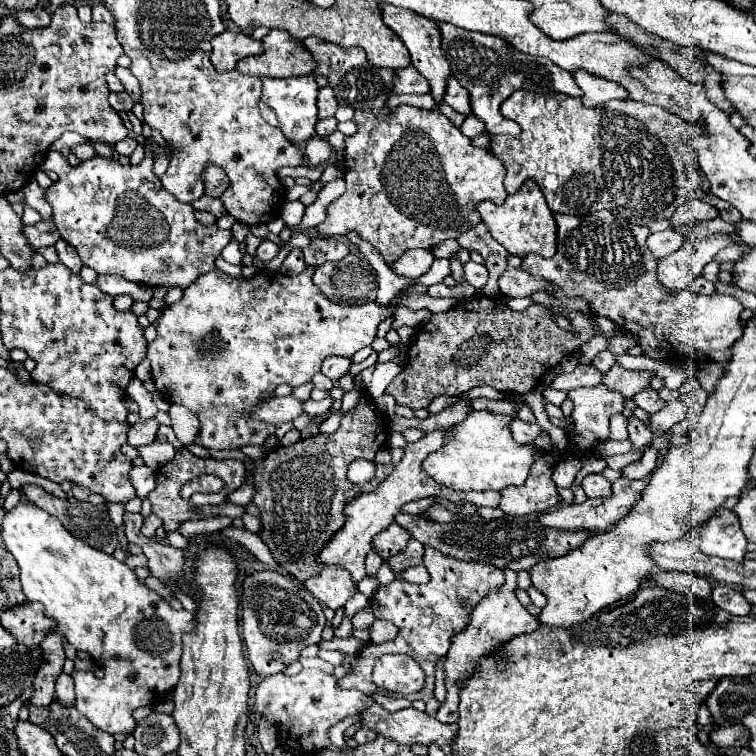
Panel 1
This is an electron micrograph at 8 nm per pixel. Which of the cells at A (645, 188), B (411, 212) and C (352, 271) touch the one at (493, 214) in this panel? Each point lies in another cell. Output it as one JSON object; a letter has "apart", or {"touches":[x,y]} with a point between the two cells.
{"A":{"touches":[540,191]},"B":{"touches":[492,203]},"C":"apart"}

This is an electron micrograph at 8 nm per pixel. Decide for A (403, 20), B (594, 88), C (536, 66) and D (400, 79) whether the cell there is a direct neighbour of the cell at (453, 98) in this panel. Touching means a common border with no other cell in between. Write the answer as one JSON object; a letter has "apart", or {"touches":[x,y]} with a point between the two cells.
{"A":{"touches":[446,88]},"B":"apart","C":{"touches":[466,89]},"D":"apart"}

